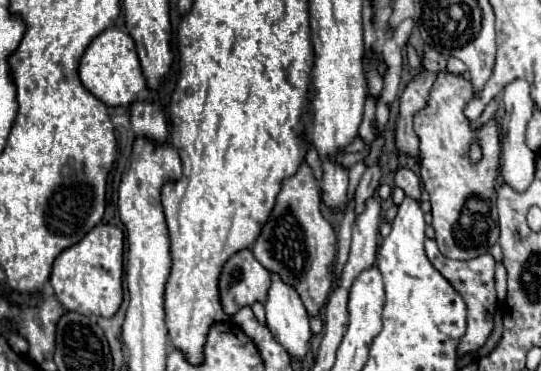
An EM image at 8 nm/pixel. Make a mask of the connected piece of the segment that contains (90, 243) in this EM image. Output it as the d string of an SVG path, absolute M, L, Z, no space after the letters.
M96 224L78 244L66 248L56 260L50 284L58 302L72 312L112 318L122 304L122 254L124 232L112 224Z

